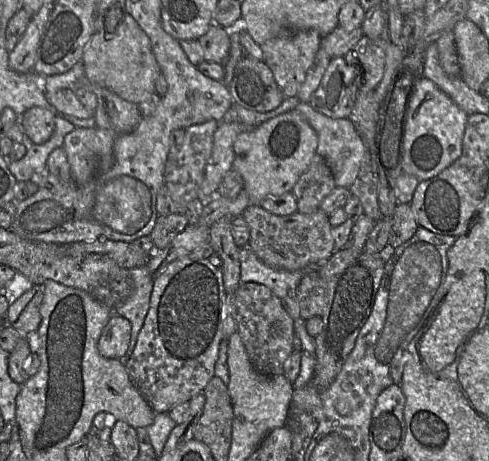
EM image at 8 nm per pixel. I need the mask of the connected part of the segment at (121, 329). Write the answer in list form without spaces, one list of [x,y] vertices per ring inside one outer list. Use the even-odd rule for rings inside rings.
[[[113,313],[98,340],[98,351],[105,358],[121,359],[127,352],[130,337],[130,321]]]

